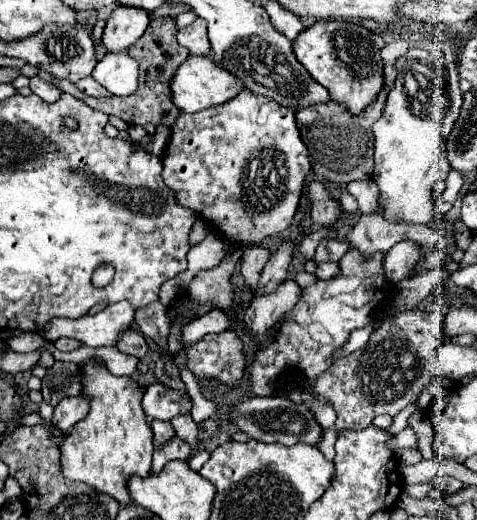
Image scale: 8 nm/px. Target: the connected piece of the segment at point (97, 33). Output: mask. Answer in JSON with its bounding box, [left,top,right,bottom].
[92,18,106,62]

